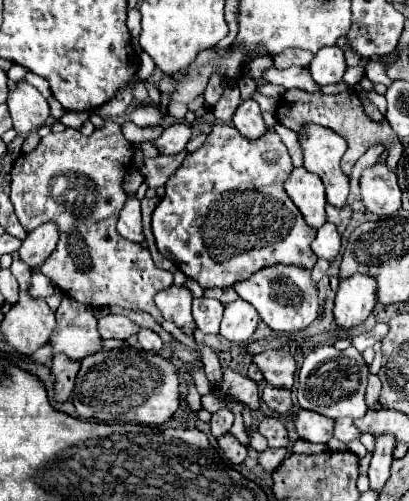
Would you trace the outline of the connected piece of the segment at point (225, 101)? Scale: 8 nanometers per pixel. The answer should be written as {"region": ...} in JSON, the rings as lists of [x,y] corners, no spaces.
{"region":[[[227,86],[225,92],[223,92],[223,96],[219,98],[219,102],[211,108],[211,112],[213,112],[213,116],[215,116],[217,120],[229,122],[239,104],[241,104],[239,88],[237,88],[237,86]]]}

